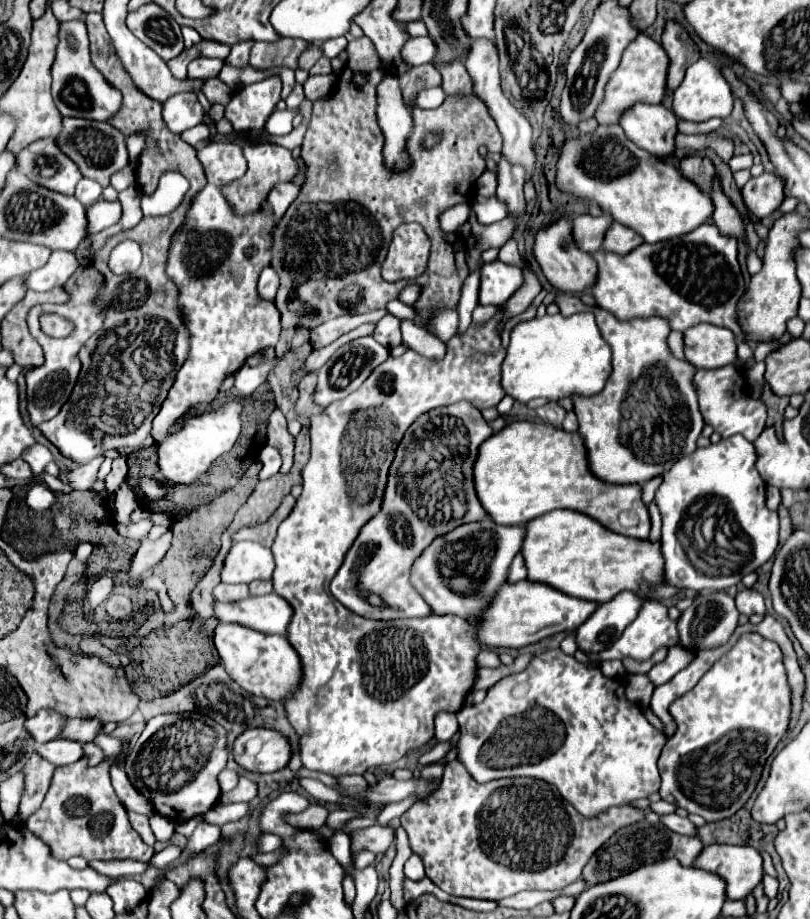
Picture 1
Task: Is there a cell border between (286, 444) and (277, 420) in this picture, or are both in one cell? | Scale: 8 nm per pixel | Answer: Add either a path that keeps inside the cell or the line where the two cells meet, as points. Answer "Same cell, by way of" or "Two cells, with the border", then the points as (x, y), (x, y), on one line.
Same cell, by way of (281, 432)

